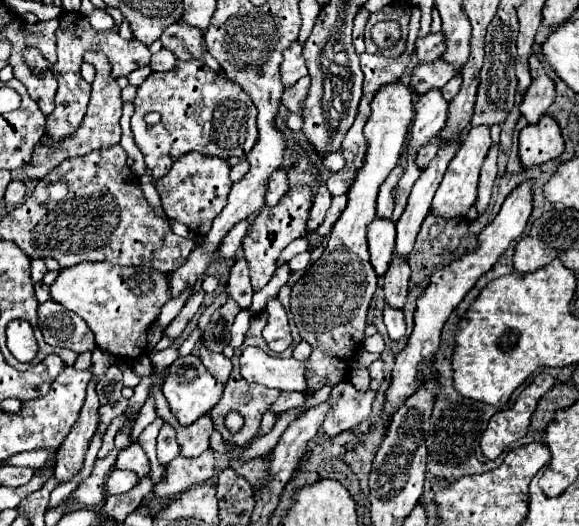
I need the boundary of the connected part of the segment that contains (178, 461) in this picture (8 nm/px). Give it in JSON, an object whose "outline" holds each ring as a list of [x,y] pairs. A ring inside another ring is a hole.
{"outline":[[[208,447],[202,455],[194,459],[184,459],[184,455],[176,455],[168,465],[162,475],[162,479],[154,485],[154,499],[166,501],[174,499],[176,495],[184,493],[186,489],[192,489],[194,485],[206,483],[214,475],[214,449]]]}

